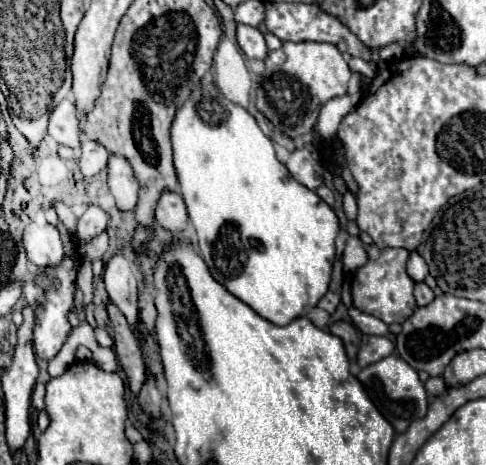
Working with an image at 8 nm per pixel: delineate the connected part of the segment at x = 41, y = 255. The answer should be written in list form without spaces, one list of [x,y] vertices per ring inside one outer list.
[[[46,221],[28,223],[22,235],[22,243],[26,257],[38,267],[58,265],[64,259],[64,243],[60,239],[60,233]]]

